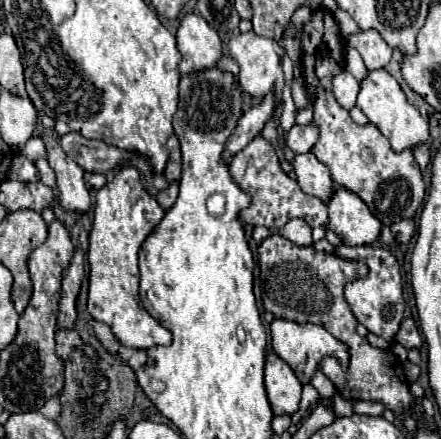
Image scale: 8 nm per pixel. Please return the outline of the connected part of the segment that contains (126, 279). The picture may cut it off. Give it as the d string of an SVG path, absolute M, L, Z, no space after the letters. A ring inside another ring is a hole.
M136 166L120 168L98 192L94 204L94 218L90 230L90 288L88 312L94 320L110 326L122 346L148 350L158 344L172 342L172 332L158 324L138 300L138 252L144 238L152 232L156 222L164 216L164 208L148 194L140 182Z

